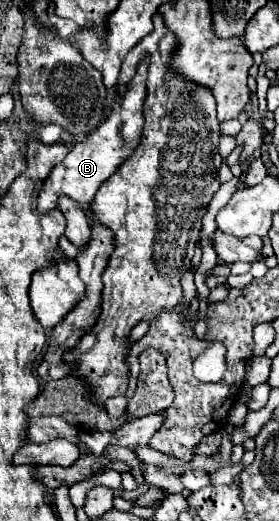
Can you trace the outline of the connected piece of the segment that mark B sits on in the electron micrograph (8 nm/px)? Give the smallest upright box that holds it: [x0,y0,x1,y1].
[38,58,148,212]

